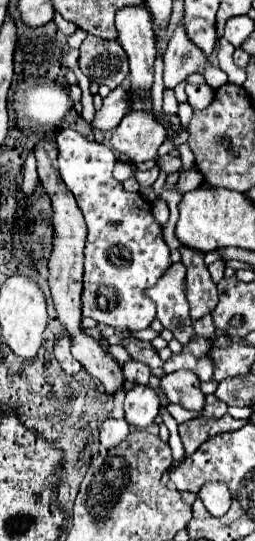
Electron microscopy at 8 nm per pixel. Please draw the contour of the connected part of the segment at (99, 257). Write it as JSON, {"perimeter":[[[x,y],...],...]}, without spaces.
{"perimeter":[[[72,128],[62,130],[56,134],[56,148],[58,148],[58,170],[62,182],[74,194],[88,226],[86,250],[84,250],[84,290],[82,290],[82,316],[94,318],[98,324],[108,324],[114,328],[130,328],[130,330],[144,330],[156,318],[154,302],[146,298],[146,290],[158,282],[158,278],[168,270],[172,264],[170,248],[162,238],[162,226],[154,220],[150,202],[146,202],[140,194],[130,194],[122,188],[118,180],[112,176],[112,168],[116,162],[114,152],[100,144],[90,142],[88,138],[80,136]]]}

